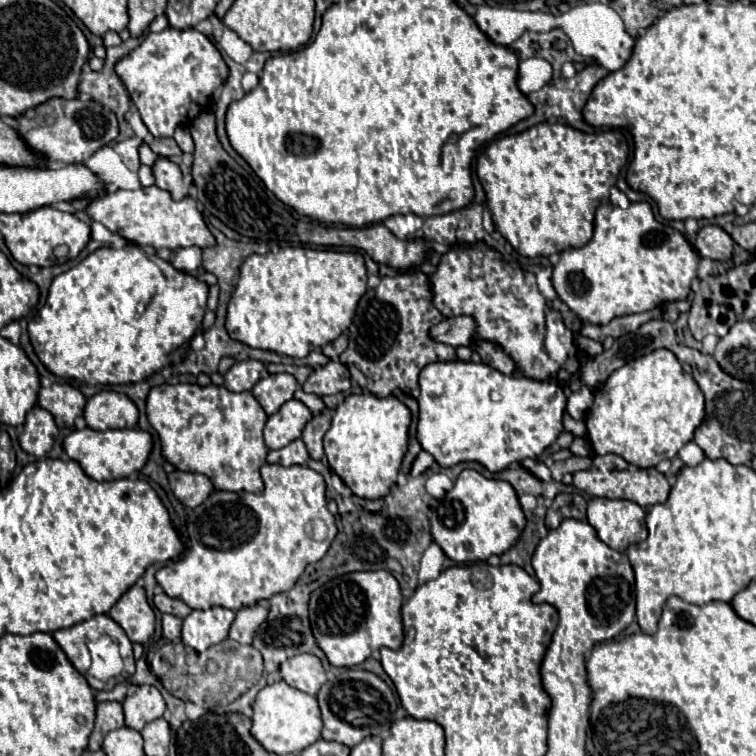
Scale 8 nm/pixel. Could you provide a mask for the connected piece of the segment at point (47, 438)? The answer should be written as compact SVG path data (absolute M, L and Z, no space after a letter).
M34 406L26 414L24 432L20 434L18 442L28 454L32 454L36 458L42 458L50 452L56 434L58 434L58 428L56 428L56 422L54 422L52 414L44 408L40 408L40 406Z

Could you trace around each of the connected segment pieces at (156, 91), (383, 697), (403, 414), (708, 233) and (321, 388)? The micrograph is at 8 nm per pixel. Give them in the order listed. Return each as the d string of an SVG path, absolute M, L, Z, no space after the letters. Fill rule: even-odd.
M166 28L162 32L150 32L132 54L128 54L116 64L116 74L122 78L130 98L140 110L146 128L158 138L168 138L174 134L178 126L190 126L192 120L204 110L204 106L212 102L214 92L228 78L228 66L222 54L218 52L218 48L212 44L212 40L206 34L198 32L196 28L188 28L188 30Z
M350 668L338 676L332 676L320 688L318 702L324 720L322 738L346 744L350 748L362 742L366 736L378 736L384 728L390 728L390 724L394 722L394 712L398 708L390 686L374 672L362 668Z
M350 394L334 410L332 426L324 436L324 450L332 470L342 478L352 494L376 500L390 492L408 450L408 426L410 410L394 396L376 398L366 394Z
M708 224L696 236L696 250L704 258L712 260L730 260L734 252L734 240L720 226Z
M338 360L328 362L326 366L314 368L314 372L302 384L302 390L312 392L312 394L316 394L320 398L326 396L326 394L346 392L346 390L350 390L350 372Z

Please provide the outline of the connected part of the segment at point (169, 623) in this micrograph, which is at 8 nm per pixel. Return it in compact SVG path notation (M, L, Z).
M172 614L162 615L162 635L168 640L176 640L180 638L180 628L182 628L182 620L172 616Z

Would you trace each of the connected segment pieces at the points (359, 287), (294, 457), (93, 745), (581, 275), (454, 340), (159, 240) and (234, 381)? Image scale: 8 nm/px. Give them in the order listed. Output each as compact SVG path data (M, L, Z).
M306 246L284 247L280 252L252 254L240 266L240 278L228 304L226 330L230 338L250 348L272 350L292 358L304 358L312 348L320 348L348 330L358 300L366 292L366 266L362 254L317 250Z
M294 440L288 446L280 450L270 450L268 452L268 462L272 464L282 464L282 466L294 466L294 464L306 464L308 462L308 450L302 440Z
M100 702L96 706L96 726L90 736L90 750L100 750L102 740L108 732L124 726L124 714L120 702Z
M606 202L596 210L592 240L584 248L570 248L560 254L560 262L552 272L552 284L558 298L574 314L584 322L602 326L618 316L686 300L698 262L700 258L684 234L660 224L648 202L632 202L626 210Z
M446 318L430 328L430 336L436 342L448 346L470 346L472 344L472 318Z
M148 186L140 190L116 190L112 194L104 194L102 198L94 198L88 206L88 216L100 224L104 224L108 230L118 232L126 240L130 240L136 246L150 246L154 250L168 248L186 248L186 246L200 246L208 248L214 246L216 240L212 232L208 230L202 214L198 212L196 200L186 196L182 200L174 200L170 192L160 190L158 186Z
M242 360L230 366L230 370L224 374L224 386L230 392L246 392L252 390L252 386L266 376L266 368L258 360Z

